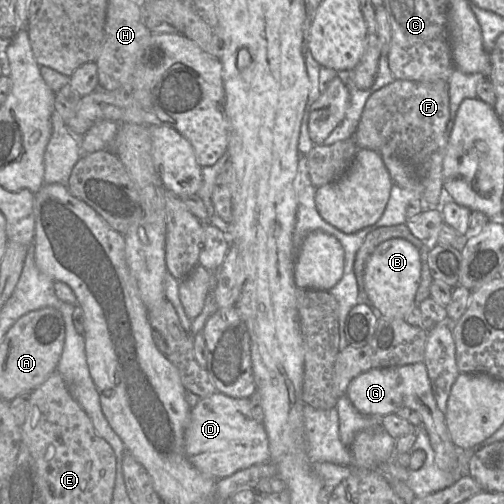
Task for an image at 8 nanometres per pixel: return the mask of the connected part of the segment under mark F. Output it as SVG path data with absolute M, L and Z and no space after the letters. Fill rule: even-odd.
M395 80L369 96L351 139L359 149L373 150L408 163L423 187L424 205L435 209L444 188L442 169L450 120L448 81Z

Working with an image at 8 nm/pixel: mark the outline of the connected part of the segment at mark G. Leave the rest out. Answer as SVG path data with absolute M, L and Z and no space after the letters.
M423 363L371 369L349 383L346 395L354 407L367 416L381 418L395 414L401 408L416 411L421 417L422 425L415 429L423 428L427 432L434 451L435 464L443 471L453 467L458 448L449 435L445 414L437 406L427 369Z

